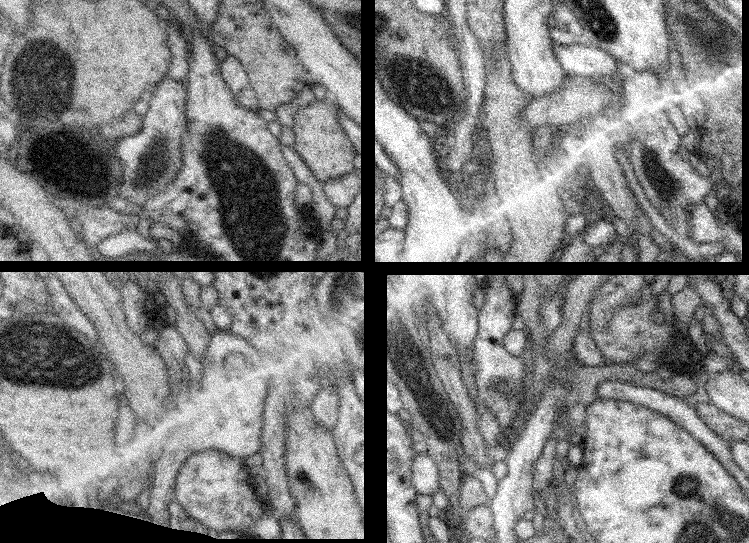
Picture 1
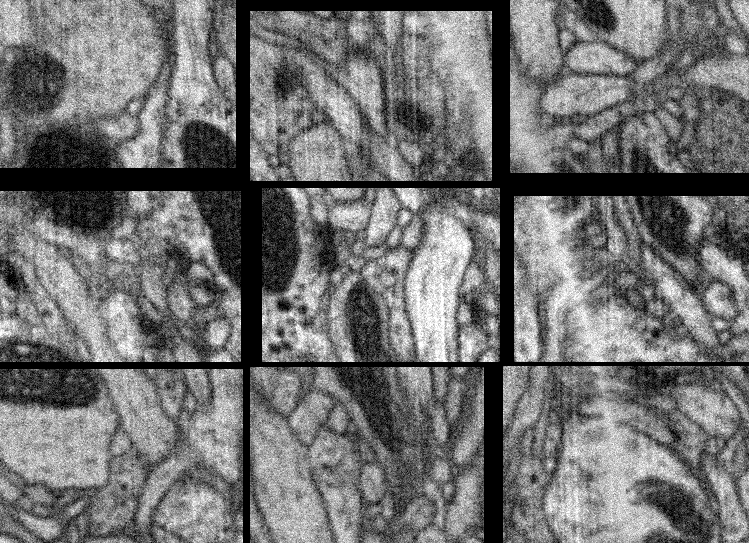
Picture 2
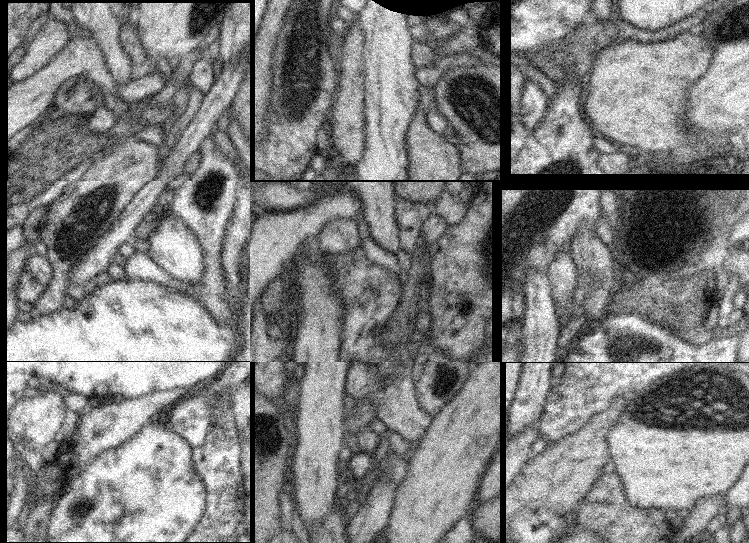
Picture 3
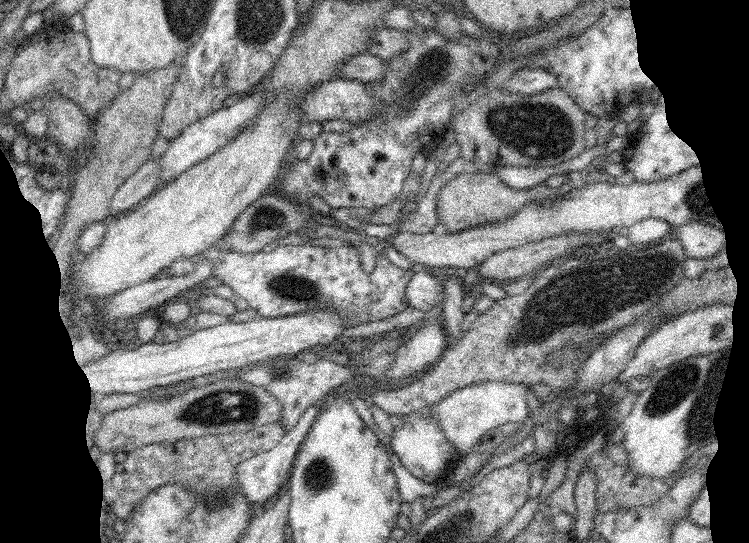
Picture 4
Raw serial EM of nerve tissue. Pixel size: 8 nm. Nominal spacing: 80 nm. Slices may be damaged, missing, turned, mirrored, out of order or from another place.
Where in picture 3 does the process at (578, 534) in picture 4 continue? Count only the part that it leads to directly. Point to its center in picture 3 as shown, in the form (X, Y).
(146, 87)

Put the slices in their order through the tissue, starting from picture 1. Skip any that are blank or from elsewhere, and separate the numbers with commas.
1, 2, 3, 4

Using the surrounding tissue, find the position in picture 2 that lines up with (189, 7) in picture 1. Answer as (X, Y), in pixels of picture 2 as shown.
(179, 11)

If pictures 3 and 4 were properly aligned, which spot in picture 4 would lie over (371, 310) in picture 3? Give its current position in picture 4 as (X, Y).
(348, 267)

